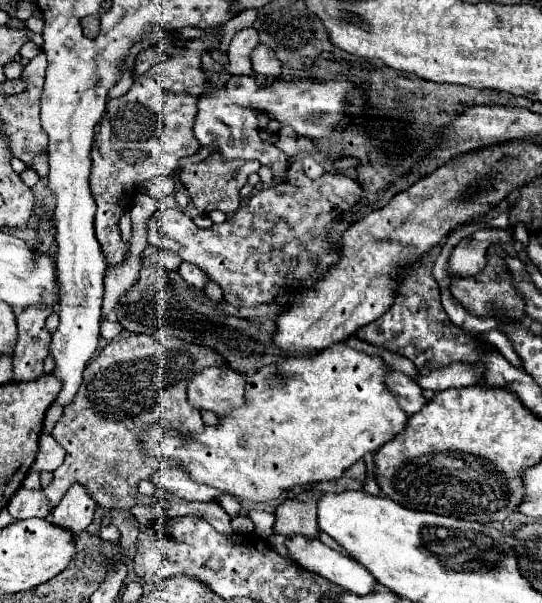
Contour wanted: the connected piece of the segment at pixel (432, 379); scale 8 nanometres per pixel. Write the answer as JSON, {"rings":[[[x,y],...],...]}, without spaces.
{"rings":[[[452,363],[446,369],[422,375],[418,379],[418,385],[424,385],[424,389],[432,391],[442,391],[448,387],[468,387],[478,383],[478,371],[484,371],[484,367],[474,367],[470,363]]]}

